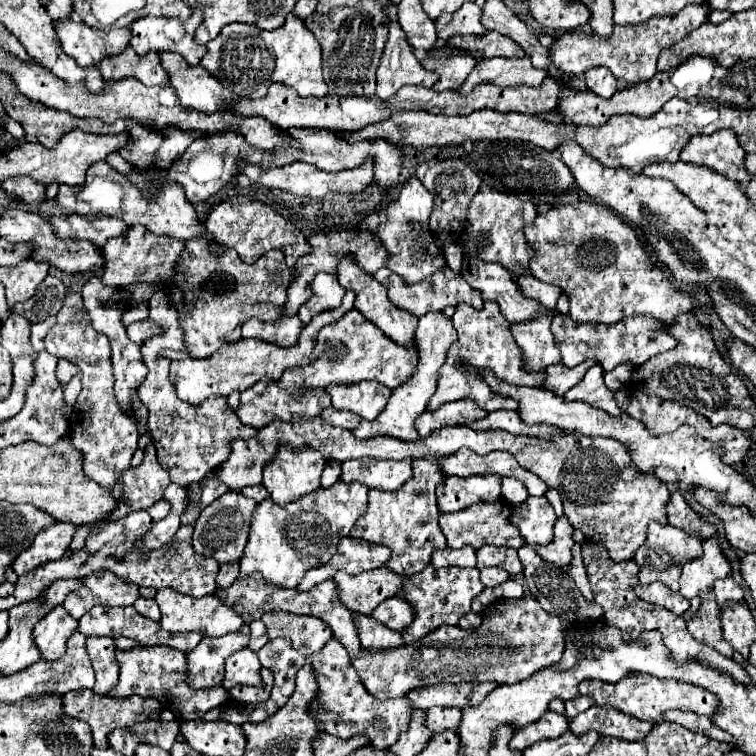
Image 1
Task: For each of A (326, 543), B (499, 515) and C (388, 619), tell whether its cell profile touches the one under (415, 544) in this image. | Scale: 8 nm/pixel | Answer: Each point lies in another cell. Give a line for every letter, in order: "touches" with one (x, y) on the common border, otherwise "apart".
A: touches (363, 513)
B: touches (441, 530)
C: apart

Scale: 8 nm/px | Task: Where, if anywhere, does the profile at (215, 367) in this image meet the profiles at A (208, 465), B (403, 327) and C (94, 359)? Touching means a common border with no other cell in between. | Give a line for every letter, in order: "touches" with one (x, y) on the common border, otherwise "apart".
A: touches (181, 398)
B: touches (354, 296)
C: apart

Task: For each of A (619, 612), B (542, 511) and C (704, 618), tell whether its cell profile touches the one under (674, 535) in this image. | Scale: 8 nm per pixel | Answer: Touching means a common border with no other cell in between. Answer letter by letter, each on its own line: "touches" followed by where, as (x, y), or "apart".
A: touches (638, 570)
B: apart
C: apart

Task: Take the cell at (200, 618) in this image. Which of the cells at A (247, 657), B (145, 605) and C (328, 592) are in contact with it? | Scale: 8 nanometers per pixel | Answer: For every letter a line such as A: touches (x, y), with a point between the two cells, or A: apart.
A: apart
B: touches (158, 607)
C: touches (230, 607)

